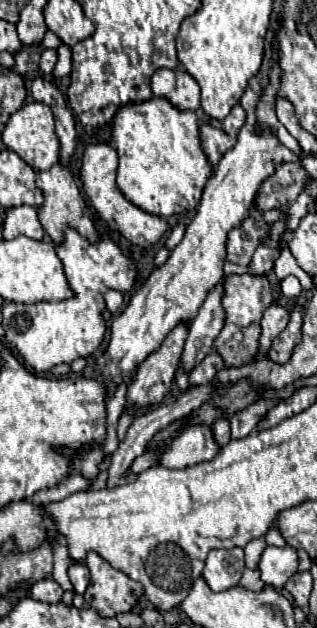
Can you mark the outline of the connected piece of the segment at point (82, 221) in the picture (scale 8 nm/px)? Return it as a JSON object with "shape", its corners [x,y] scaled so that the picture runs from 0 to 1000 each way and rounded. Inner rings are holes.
{"shape":[[[174,261],[161,271],[117,274],[117,296],[136,303],[136,312],[142,312],[142,325],[117,334],[123,338],[123,350],[129,350],[142,369],[161,376],[161,382],[174,389],[192,389],[199,385],[199,369],[211,363],[243,366],[281,385],[306,385],[319,379],[312,369],[300,366],[293,350],[281,347],[274,325],[268,325],[268,318],[262,318],[262,312],[249,306],[249,299],[237,296],[224,274],[199,261]]]}

